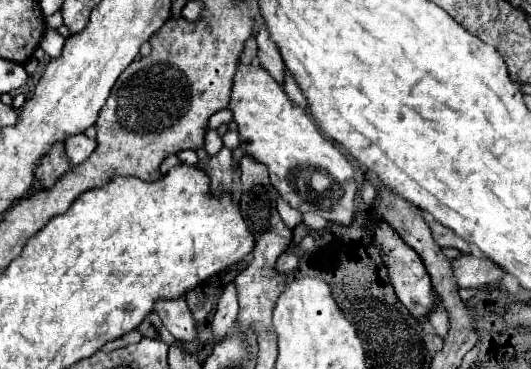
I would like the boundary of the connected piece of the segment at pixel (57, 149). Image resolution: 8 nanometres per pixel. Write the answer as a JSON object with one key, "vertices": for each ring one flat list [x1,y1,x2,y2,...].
{"vertices":[[56,144,44,158,42,164,38,164,38,172,36,178,42,184,42,188,50,188,54,186,54,182,58,178,62,178,66,172,70,172,74,168,74,164,70,162,70,158,64,152,64,144]]}

